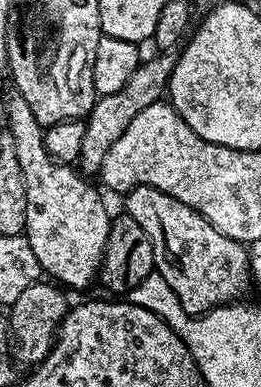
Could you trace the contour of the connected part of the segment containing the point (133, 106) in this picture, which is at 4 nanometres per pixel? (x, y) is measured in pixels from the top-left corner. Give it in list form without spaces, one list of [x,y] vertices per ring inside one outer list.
[[[178,46],[158,50],[155,58],[150,58],[147,62],[146,59],[139,61],[136,72],[132,72],[132,76],[125,81],[124,88],[120,88],[120,92],[103,94],[95,101],[94,107],[84,119],[86,124],[84,144],[80,147],[80,156],[77,161],[81,173],[87,176],[97,175],[101,171],[104,156],[108,154],[108,148],[112,148],[112,144],[116,144],[116,140],[124,136],[124,128],[128,128],[128,124],[132,124],[135,116],[139,112],[144,112],[144,108],[148,108],[148,104],[163,101],[170,84],[170,77],[178,63],[179,53]]]

